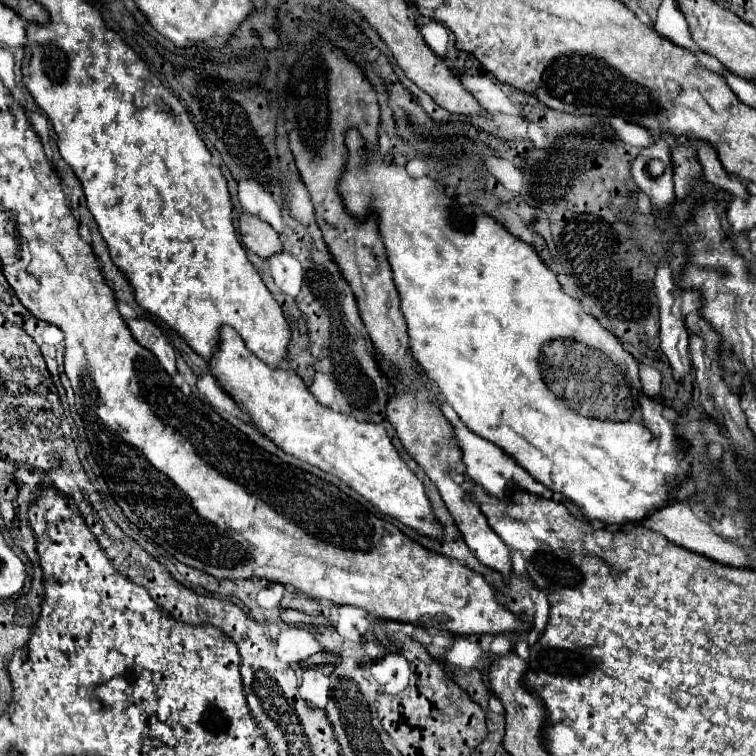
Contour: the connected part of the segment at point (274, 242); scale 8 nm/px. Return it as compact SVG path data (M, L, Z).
M247 211L239 215L239 233L241 233L243 245L263 259L271 257L273 253L283 251L279 233L269 223L261 221L259 217L249 215Z

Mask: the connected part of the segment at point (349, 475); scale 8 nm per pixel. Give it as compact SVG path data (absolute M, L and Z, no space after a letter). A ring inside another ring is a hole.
M229 325L219 331L217 351L211 355L207 367L221 389L243 413L247 413L249 421L279 449L339 477L343 483L371 501L381 513L391 515L421 535L443 535L443 527L433 519L431 503L425 495L423 483L405 465L383 425L361 423L349 415L321 405L295 371L269 367L257 359L245 347L237 331Z

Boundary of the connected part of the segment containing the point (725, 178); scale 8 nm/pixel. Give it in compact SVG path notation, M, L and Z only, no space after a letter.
M697 141L697 157L703 165L703 175L709 183L713 183L715 187L727 191L733 197L741 197L741 199L749 197L749 193L747 193L745 185L741 183L741 179L723 169L713 145L709 145L705 141Z

